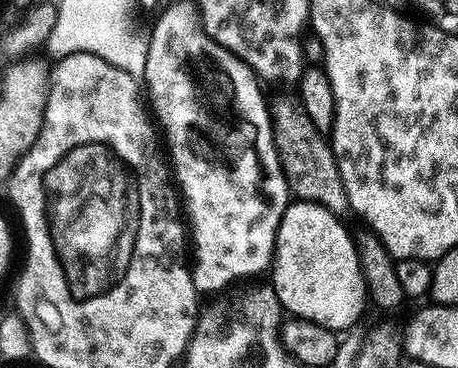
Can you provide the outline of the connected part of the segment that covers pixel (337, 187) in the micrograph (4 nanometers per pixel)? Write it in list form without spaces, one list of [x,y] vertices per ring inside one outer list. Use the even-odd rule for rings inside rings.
[[[290,92],[276,98],[274,102],[271,100],[268,117],[272,122],[274,146],[278,152],[278,162],[282,164],[282,174],[286,177],[287,190],[295,198],[309,199],[316,205],[323,205],[335,215],[341,214],[347,200],[338,160],[334,158],[331,142],[322,138],[325,137],[323,130],[317,129],[312,119],[308,119],[308,111],[304,111],[301,99]]]

